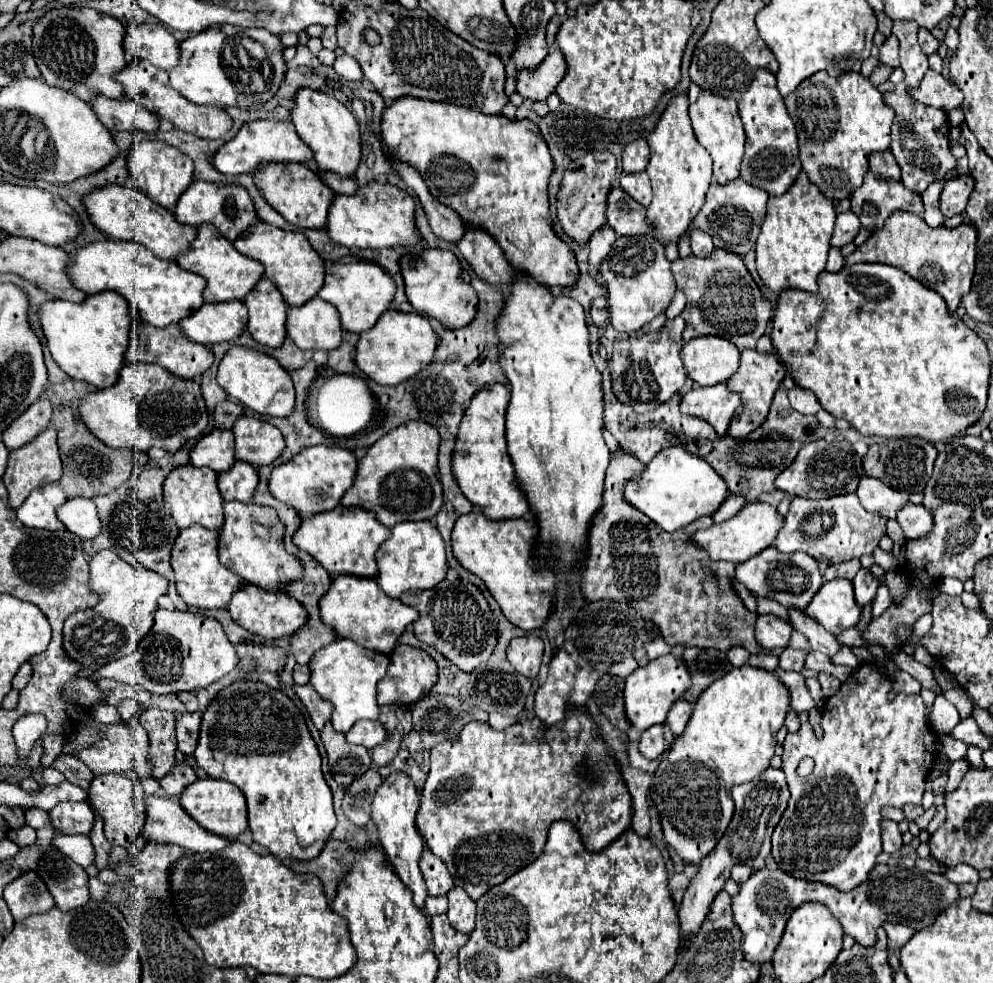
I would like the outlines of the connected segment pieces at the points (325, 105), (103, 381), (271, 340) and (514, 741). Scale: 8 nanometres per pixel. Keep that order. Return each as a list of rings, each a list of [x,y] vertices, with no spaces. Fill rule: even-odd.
[[[302,87],[294,95],[294,109],[292,109],[290,119],[292,119],[300,139],[312,149],[314,161],[320,169],[328,169],[328,171],[334,171],[344,177],[354,175],[354,171],[360,163],[358,121],[338,99],[330,97],[328,93],[320,93],[316,89]]]
[[[100,291],[92,297],[88,295],[84,303],[52,299],[40,305],[38,321],[54,363],[68,377],[86,381],[98,389],[118,381],[132,327],[132,309],[124,295],[118,295],[116,291]]]
[[[262,277],[254,289],[244,297],[248,307],[248,331],[260,343],[268,347],[280,347],[286,339],[286,311],[276,285]]]
[[[580,711],[568,713],[568,725],[572,717],[578,719],[576,731],[570,731],[564,721],[548,731],[542,731],[542,723],[538,719],[516,722],[516,725],[502,731],[492,729],[488,723],[470,721],[460,731],[456,741],[442,743],[432,749],[432,769],[422,791],[416,827],[428,849],[446,863],[454,885],[462,887],[474,901],[478,901],[494,885],[504,883],[510,875],[538,859],[544,849],[548,827],[558,819],[574,823],[586,851],[590,853],[604,849],[630,827],[632,797],[614,765],[614,759],[606,753],[598,727],[590,715]],[[584,757],[596,775],[596,783],[576,775],[576,765]]]

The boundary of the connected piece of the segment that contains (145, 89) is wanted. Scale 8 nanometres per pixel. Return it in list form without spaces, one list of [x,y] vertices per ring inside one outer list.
[[[132,61],[122,71],[118,71],[114,75],[114,79],[124,85],[124,91],[128,97],[132,97],[140,105],[144,105],[154,115],[172,121],[174,127],[180,131],[186,131],[186,133],[192,133],[192,135],[204,137],[204,139],[218,139],[232,127],[232,119],[226,111],[222,111],[216,105],[196,105],[196,103],[184,99],[176,89],[170,87],[168,73],[160,71],[158,67],[152,67],[152,63]]]

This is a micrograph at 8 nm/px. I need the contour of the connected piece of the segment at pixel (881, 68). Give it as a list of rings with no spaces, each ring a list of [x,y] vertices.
[[[878,63],[878,65],[874,67],[872,75],[870,75],[870,81],[878,87],[880,83],[884,83],[884,81],[890,77],[890,73],[892,73],[892,69],[888,69],[884,63]]]

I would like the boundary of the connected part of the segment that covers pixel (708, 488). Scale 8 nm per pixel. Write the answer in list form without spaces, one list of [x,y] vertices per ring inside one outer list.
[[[666,447],[664,451],[660,451],[644,467],[644,471],[640,471],[640,475],[634,475],[624,487],[624,499],[668,533],[686,527],[688,523],[704,515],[712,515],[726,497],[728,489],[724,479],[720,479],[720,475],[716,475],[716,471],[712,471],[712,467],[704,463],[704,459],[680,447]]]

